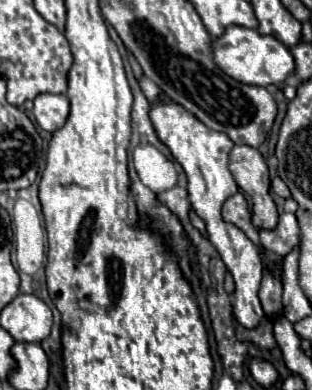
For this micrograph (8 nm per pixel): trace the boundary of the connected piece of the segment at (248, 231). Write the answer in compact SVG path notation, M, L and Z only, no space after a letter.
M241 193L229 197L225 203L223 203L223 209L221 209L221 215L227 223L233 223L235 227L239 227L259 249L261 249L261 241L259 241L259 233L255 231L253 223L251 223L251 213L247 209L247 203L245 203L245 197Z

